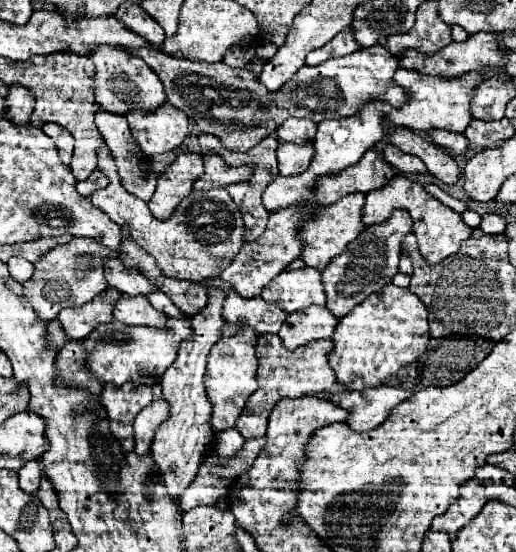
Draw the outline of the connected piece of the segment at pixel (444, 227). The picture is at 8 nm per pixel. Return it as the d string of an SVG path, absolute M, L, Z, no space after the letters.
M402 174L396 176L396 178L392 178L392 182L386 184L384 188L366 194L366 206L364 206L362 220L366 222L366 226L380 224L386 218L390 218L390 214L394 210L406 210L406 212L410 212L410 218L416 224L418 250L420 250L422 258L426 258L426 262L430 262L430 264L438 264L444 258L448 258L454 252L458 252L462 240L470 238L470 234L472 234L472 228L462 222L462 218L460 218L458 212L454 212L452 208L444 206L438 198L434 198L432 194L428 194L422 184L418 184L412 178L406 178Z

